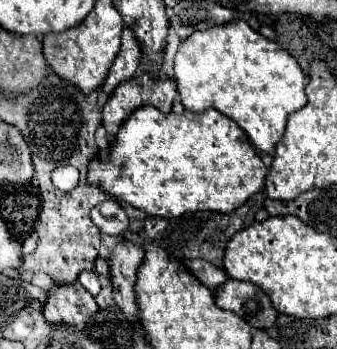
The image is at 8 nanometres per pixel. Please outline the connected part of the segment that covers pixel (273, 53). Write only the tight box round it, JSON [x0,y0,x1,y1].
[175,20,307,152]

